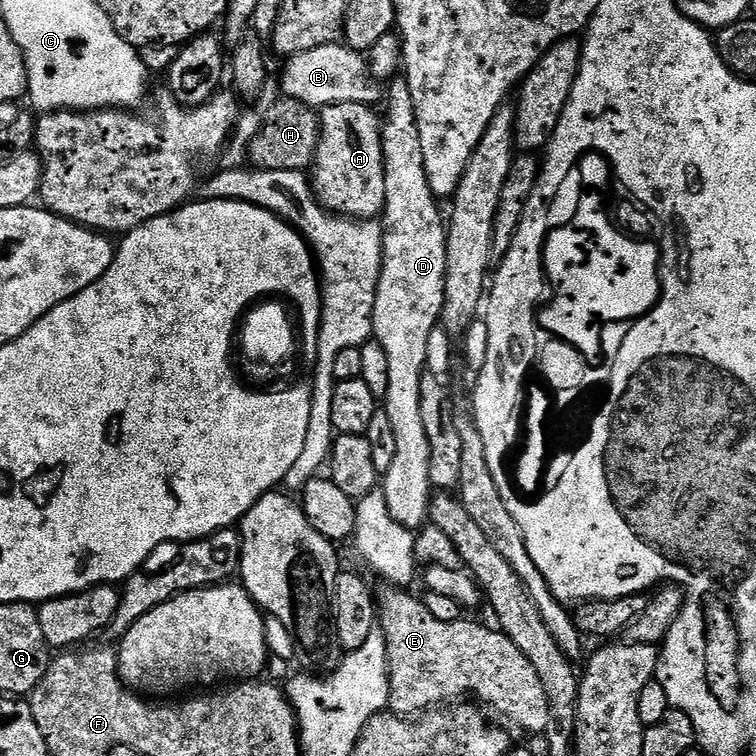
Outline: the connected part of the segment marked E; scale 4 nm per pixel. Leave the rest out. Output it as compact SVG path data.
M388 586L385 589L378 596L378 628L388 650L388 680L392 683L390 708L395 715L412 718L461 698L475 698L481 705L489 704L498 715L505 716L522 731L544 733L550 722L550 702L542 686L542 678L538 678L538 670L534 670L530 658L526 658L526 654L522 654L522 650L510 642L505 632L475 624L467 618L438 622L438 618L426 610L419 595L411 596L408 590L400 586Z

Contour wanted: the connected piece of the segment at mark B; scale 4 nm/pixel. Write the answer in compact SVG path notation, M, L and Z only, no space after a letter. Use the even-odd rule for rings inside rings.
M343 42L318 46L291 57L284 68L283 95L301 100L314 109L323 110L329 104L366 104L376 106L382 100L382 84L372 76L367 59Z

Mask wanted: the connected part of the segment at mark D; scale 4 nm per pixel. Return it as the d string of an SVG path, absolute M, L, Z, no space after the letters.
M397 78L387 85L386 104L388 100L388 109L382 112L382 134L384 150L384 173L386 174L386 198L384 199L384 211L382 213L382 223L384 226L384 261L380 271L380 281L376 291L376 301L374 302L374 318L372 319L372 335L375 340L386 350L387 358L390 362L390 390L387 396L383 397L382 410L390 414L390 423L394 425L394 434L397 441L397 454L390 470L383 473L382 491L386 498L386 504L390 506L390 514L402 526L416 530L429 519L428 507L434 495L432 479L430 478L430 441L426 438L425 424L422 423L422 380L428 365L427 346L429 345L430 332L440 324L440 315L444 309L444 287L446 286L446 260L448 258L448 229L446 227L445 217L440 217L440 208L438 197L434 195L430 188L426 166L422 162L422 138L418 134L418 122L416 121L416 111L414 110L414 98L410 94L410 86L407 79Z

